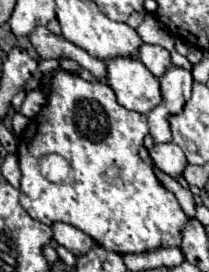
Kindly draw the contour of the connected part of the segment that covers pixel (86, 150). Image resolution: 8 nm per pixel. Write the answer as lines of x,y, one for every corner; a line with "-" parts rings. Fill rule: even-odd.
63,69
49,71
47,97
47,105
35,115
35,119
31,119
29,131
19,137
17,157
23,173
21,193
29,197
21,199
23,209
45,225
55,221
69,223
91,235
103,249
115,251
119,255
155,251
159,247
179,247
181,227
185,225
187,215
183,213
175,195
157,181
151,167
145,165
137,155
139,147
143,145
143,137
149,133
145,115
121,107
107,83
89,83
79,75
67,73
-
49,153
63,155
73,165
71,183
51,183
39,173
37,163
43,155

